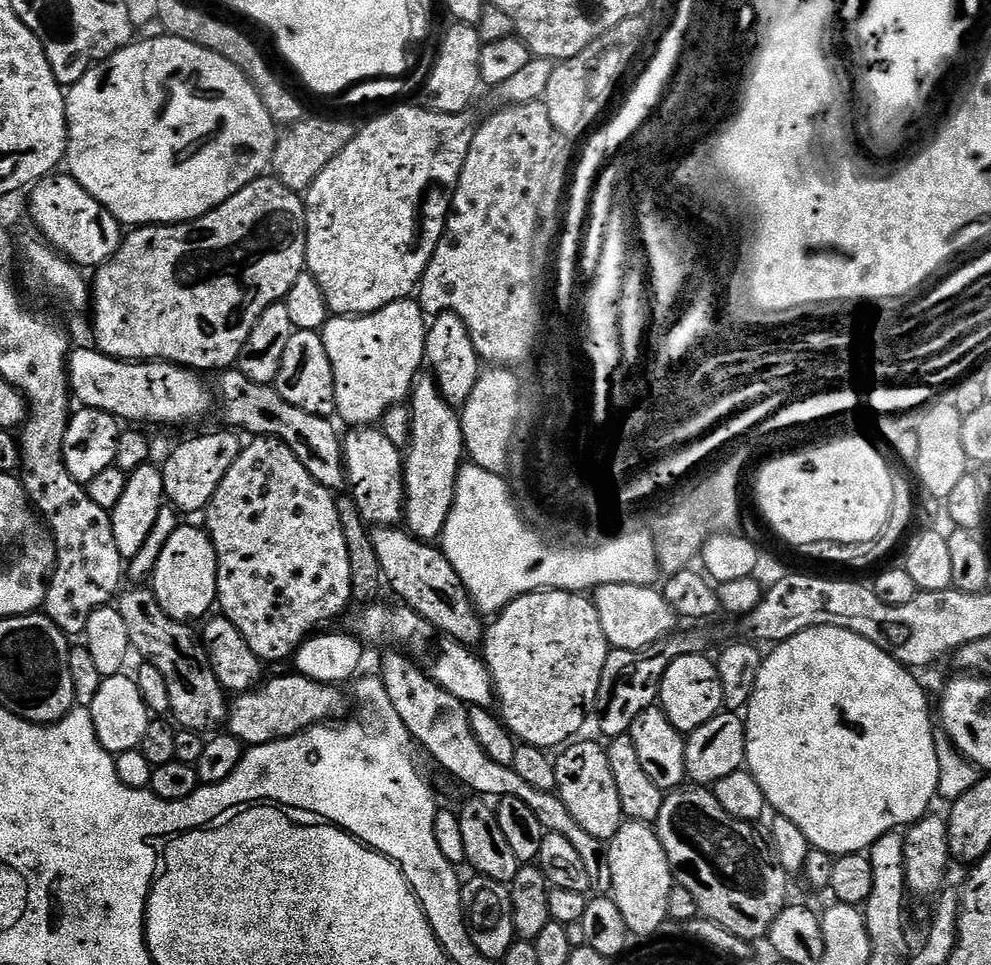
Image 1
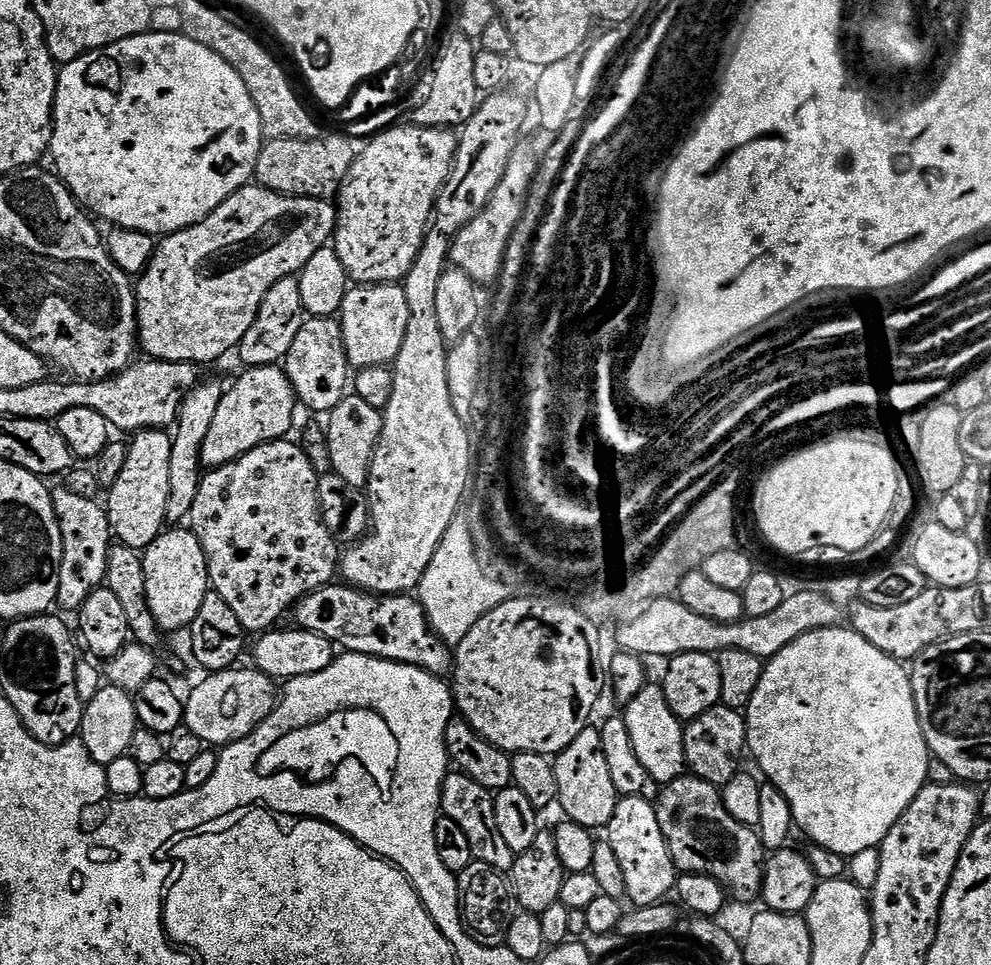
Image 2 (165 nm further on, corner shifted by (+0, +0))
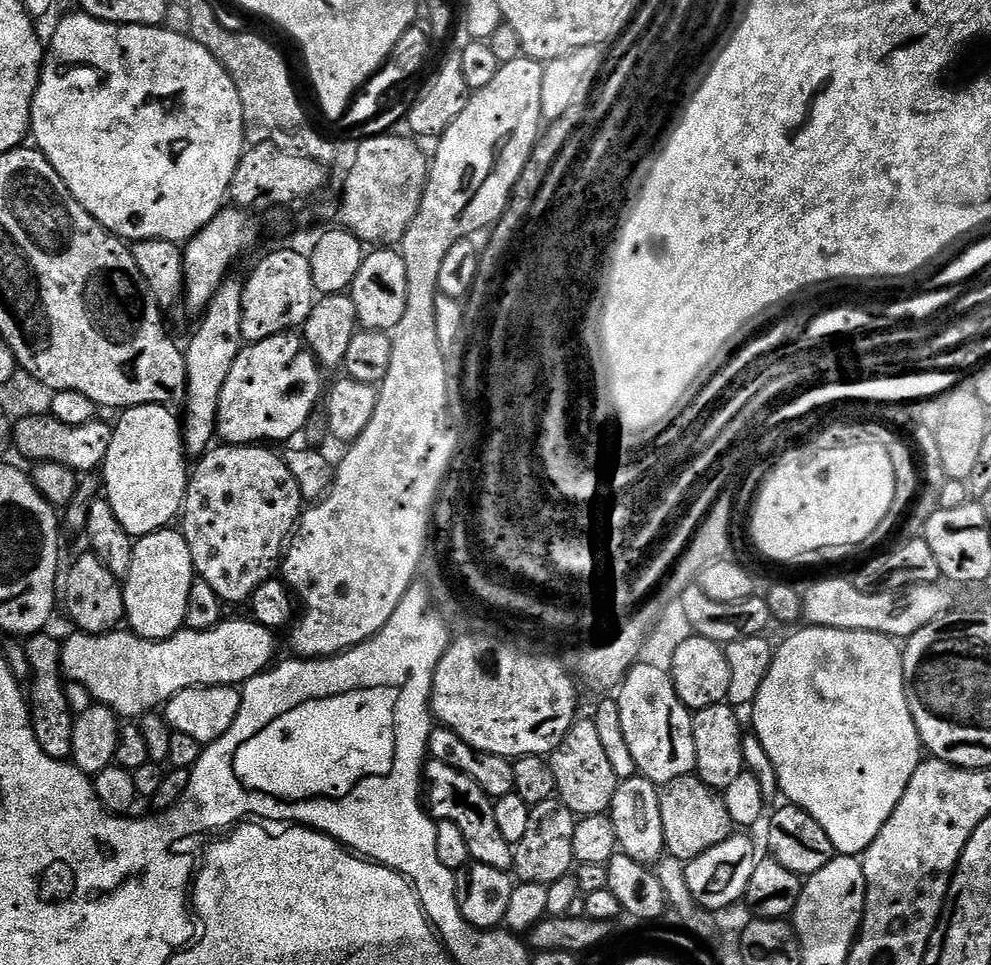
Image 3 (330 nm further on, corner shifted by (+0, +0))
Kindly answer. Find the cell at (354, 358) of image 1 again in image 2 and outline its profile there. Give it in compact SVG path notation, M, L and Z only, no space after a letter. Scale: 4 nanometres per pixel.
M403 283L356 284L349 287L338 319L348 362L353 369L391 365L398 350L402 350L402 338L406 338L408 307Z

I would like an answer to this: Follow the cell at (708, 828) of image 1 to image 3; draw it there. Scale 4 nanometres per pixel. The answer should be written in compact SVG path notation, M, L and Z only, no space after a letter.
M695 774L674 778L674 782L663 785L660 805L662 834L667 855L683 862L698 858L698 854L706 854L706 850L726 842L734 834L734 825L726 810L723 795L717 789L703 784Z

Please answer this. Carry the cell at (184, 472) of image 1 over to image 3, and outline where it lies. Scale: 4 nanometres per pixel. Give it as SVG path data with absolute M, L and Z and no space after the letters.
M283 332L278 334L274 338L266 338L262 342L257 344L248 344L241 347L238 358L234 362L234 366L230 366L230 374L226 378L226 386L222 386L222 398L220 399L220 405L218 406L218 418L216 419L216 430L219 439L225 444L255 444L259 445L261 442L272 442L268 440L288 440L291 436L296 436L304 427L308 424L308 419L312 416L312 411L316 408L316 403L321 403L322 392L320 396L320 375L322 375L322 369L319 364L316 363L314 354L308 349L307 344L299 335L292 332Z

